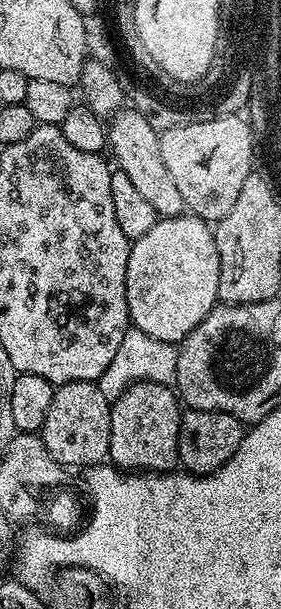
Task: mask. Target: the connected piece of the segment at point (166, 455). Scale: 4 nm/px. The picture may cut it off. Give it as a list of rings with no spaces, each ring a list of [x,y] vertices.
[[[140,381],[133,383],[118,399],[110,404],[110,454],[109,462],[119,469],[137,469],[138,471],[161,471],[170,473],[179,466],[178,434],[183,408],[173,386],[165,383]]]

